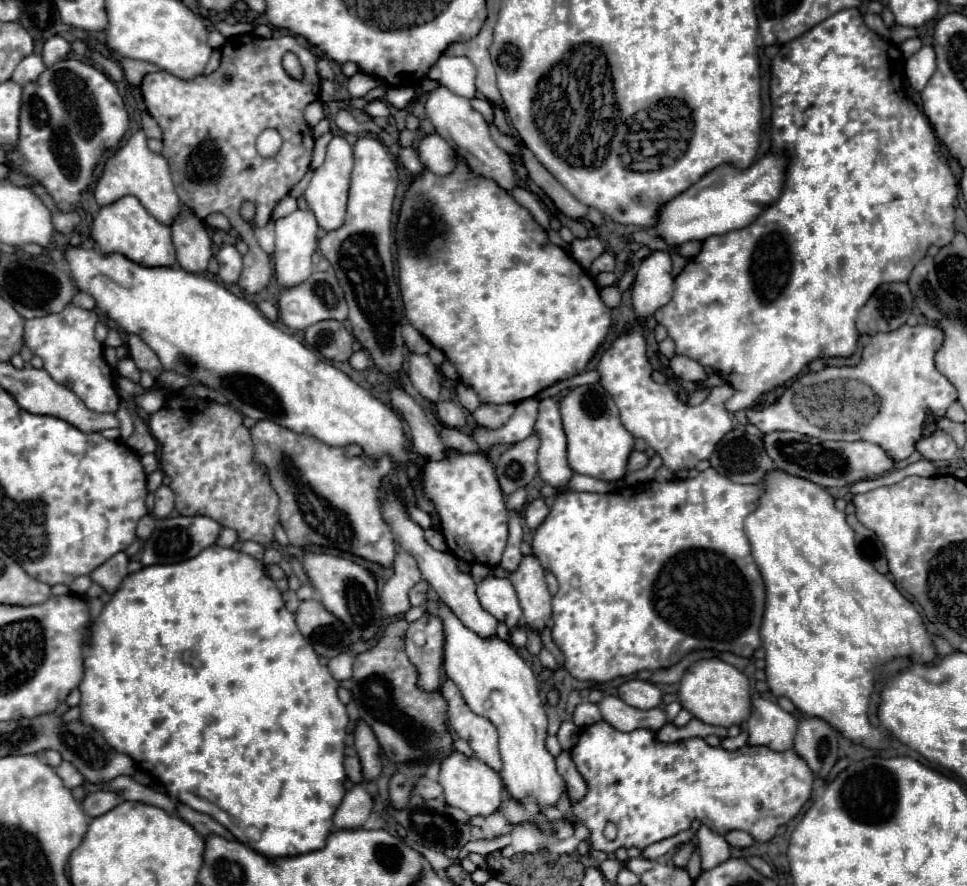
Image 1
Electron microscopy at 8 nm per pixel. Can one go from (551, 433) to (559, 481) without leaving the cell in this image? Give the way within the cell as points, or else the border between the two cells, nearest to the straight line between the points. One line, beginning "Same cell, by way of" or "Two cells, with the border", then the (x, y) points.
Same cell, by way of (557, 453)

